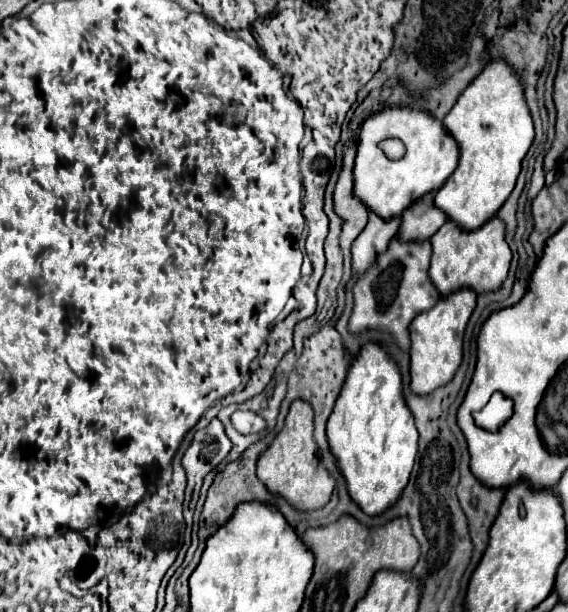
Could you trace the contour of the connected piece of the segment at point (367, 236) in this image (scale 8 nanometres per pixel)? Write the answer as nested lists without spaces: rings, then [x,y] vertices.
[[[369,210],[369,222],[367,228],[357,236],[353,244],[353,272],[363,274],[371,262],[375,262],[375,256],[379,252],[385,252],[389,246],[389,240],[397,234],[401,226],[401,216],[393,216],[389,220],[383,220],[373,210]]]

